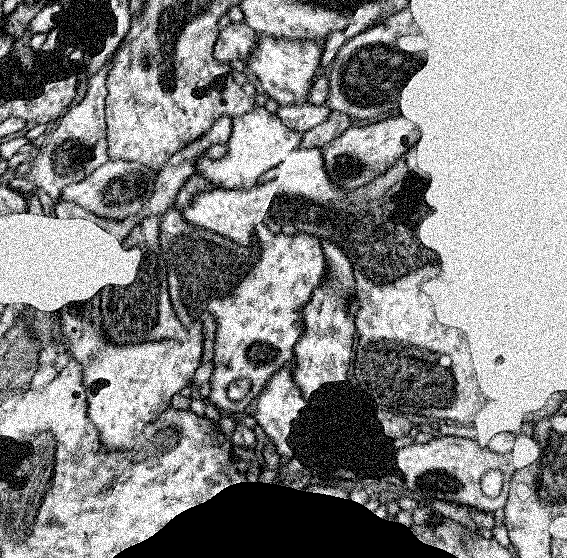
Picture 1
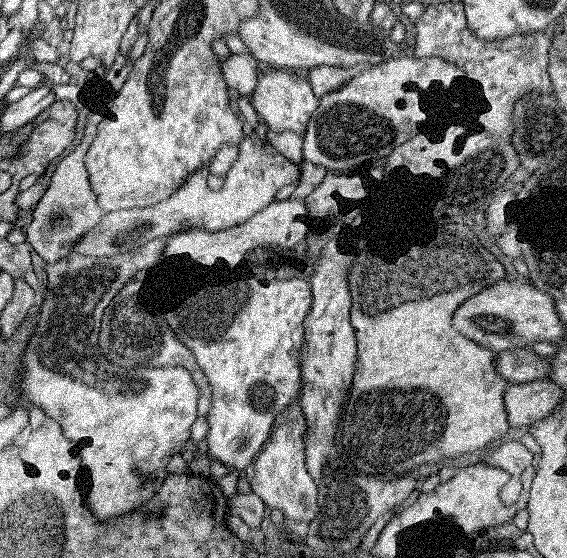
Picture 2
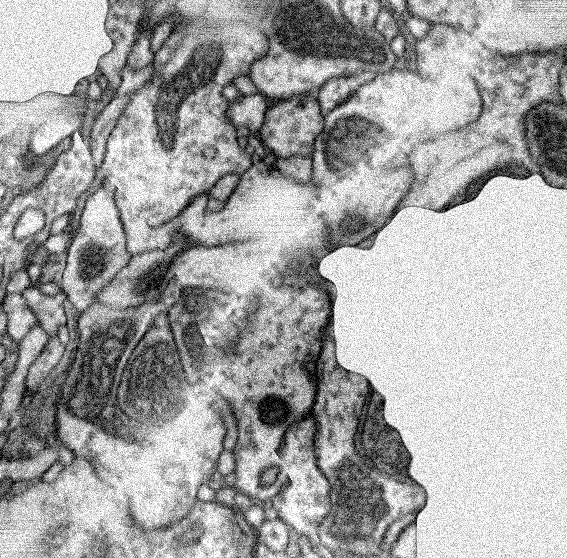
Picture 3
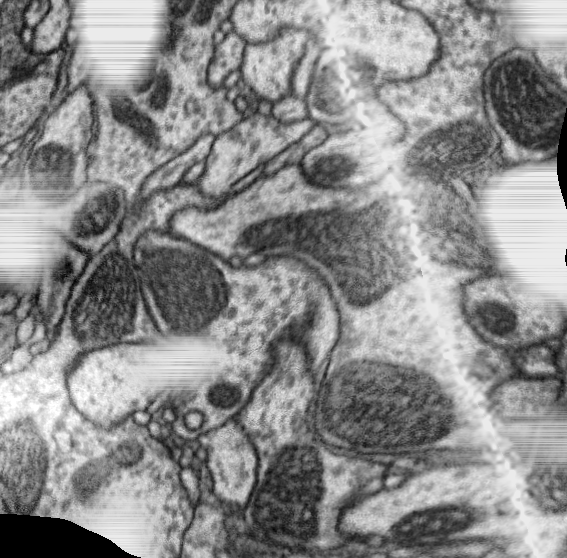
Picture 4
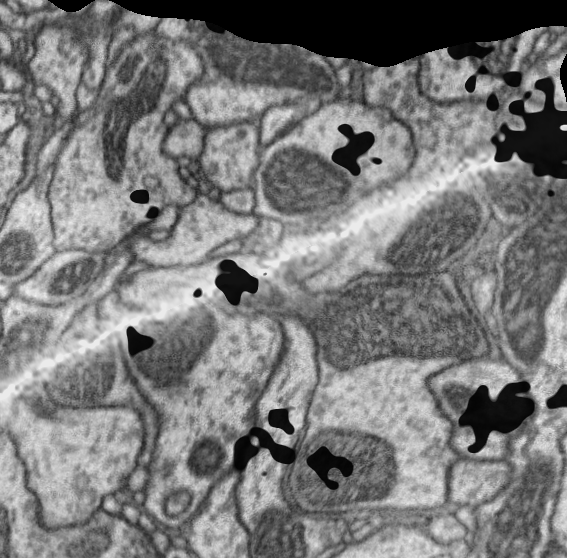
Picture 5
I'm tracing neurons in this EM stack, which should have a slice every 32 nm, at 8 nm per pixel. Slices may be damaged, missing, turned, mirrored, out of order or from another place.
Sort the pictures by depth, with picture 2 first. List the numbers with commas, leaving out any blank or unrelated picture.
2, 3, 5, 1, 4

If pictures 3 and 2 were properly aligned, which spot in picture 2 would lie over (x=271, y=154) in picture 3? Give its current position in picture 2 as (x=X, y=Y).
(x=264, y=126)

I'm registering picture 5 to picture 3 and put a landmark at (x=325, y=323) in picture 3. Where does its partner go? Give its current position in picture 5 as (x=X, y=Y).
(x=274, y=353)

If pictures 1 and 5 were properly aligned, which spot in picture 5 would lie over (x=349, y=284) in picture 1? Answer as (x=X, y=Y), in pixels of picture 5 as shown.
(x=311, y=369)

